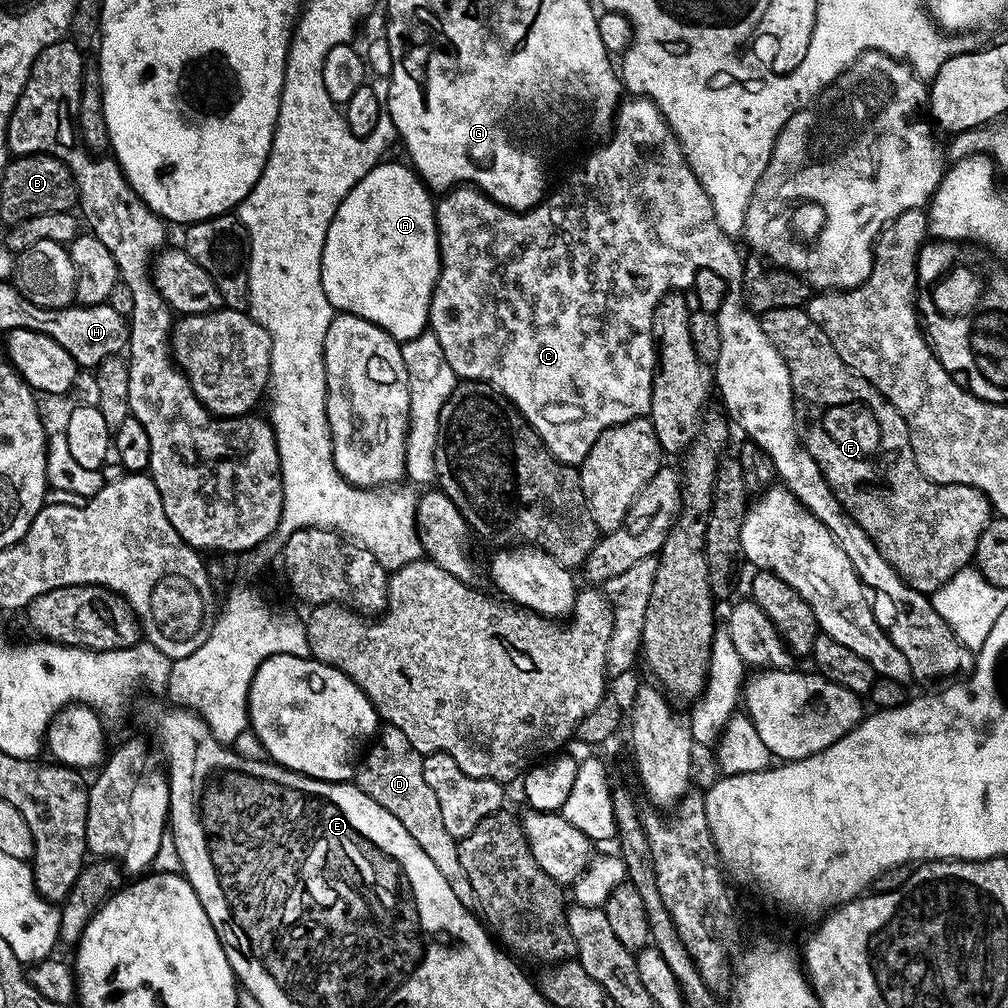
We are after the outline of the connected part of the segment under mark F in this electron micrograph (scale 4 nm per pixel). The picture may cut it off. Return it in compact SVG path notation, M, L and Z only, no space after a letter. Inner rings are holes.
M804 308L770 310L763 313L762 323L770 342L774 342L778 354L782 354L782 358L790 370L790 382L792 383L792 395L796 401L796 422L800 430L800 438L804 441L805 450L812 455L814 462L818 462L824 475L824 481L832 487L833 494L844 507L848 517L854 522L858 522L858 526L862 526L862 530L866 530L866 534L872 539L874 546L882 554L882 558L886 558L886 562L890 562L890 566L894 566L896 573L911 588L925 594L938 591L946 582L950 582L950 578L954 578L954 574L958 574L958 570L969 567L973 563L978 538L982 538L982 530L986 530L986 526L994 518L994 509L987 494L969 484L939 484L924 477L922 470L918 470L918 462L914 458L914 450L912 449L912 433L908 431L908 424L902 418L902 414L898 414L896 407L889 400L884 399L884 395L870 381L853 372L851 368L846 366L846 362L842 362L838 350L834 350L830 338L824 333L822 326L818 326L818 322L814 322L814 318L808 311Z

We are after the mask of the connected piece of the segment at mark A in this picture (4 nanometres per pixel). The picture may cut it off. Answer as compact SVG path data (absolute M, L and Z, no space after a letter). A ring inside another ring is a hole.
M387 162L376 164L366 174L366 178L359 180L350 190L350 194L346 194L346 198L342 198L342 202L330 222L330 230L326 230L326 242L322 250L322 278L320 279L322 290L326 290L326 298L330 298L333 309L337 313L369 320L372 324L377 324L379 328L385 328L397 342L414 338L429 327L428 311L432 305L432 295L436 289L436 279L440 273L440 243L436 233L434 196L428 185L416 175L415 168L407 163L404 164L387 164Z

